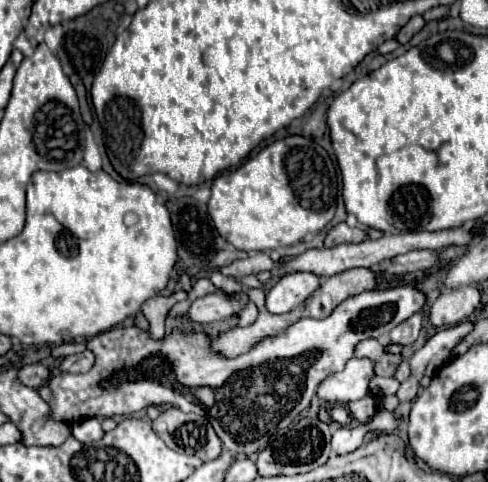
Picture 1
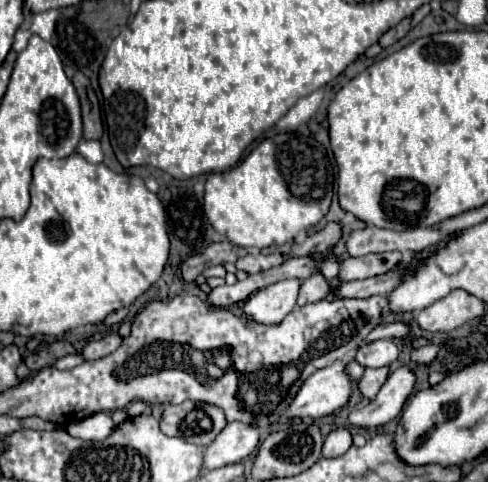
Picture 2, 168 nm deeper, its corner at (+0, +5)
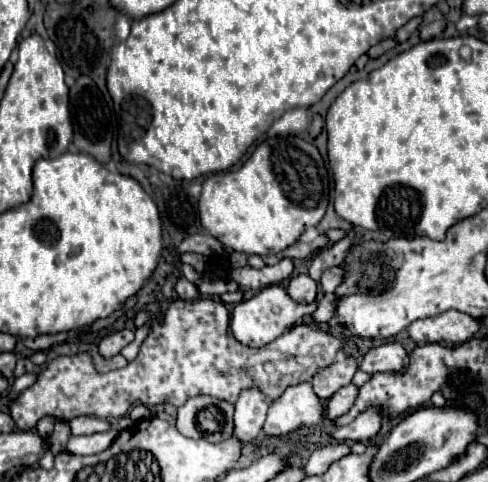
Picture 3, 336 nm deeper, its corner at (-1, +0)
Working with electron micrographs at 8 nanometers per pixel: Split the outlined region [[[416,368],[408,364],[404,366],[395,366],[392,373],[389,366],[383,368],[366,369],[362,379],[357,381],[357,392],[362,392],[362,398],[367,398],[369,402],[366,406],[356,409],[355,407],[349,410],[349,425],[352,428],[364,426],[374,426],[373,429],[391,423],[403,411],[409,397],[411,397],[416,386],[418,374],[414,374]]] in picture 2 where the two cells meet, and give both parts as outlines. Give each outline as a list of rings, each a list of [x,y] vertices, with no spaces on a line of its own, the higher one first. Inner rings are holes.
[[[408,364],[395,366],[382,388],[378,391],[375,400],[369,401],[366,406],[349,410],[349,425],[352,428],[374,426],[373,429],[391,423],[403,411],[409,397],[416,386],[418,374],[416,368]]]
[[[389,366],[383,368],[366,369],[362,379],[357,381],[357,392],[362,392],[362,398],[367,398],[369,401],[375,400],[378,391],[386,382],[390,372]]]

